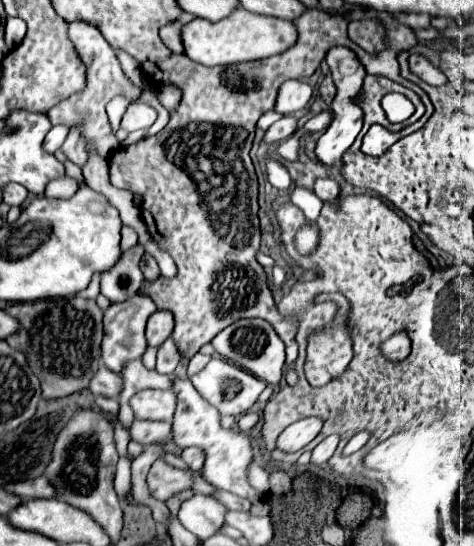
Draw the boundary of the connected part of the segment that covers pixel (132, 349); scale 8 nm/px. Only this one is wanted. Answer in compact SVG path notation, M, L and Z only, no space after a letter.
M134 294L124 302L110 304L110 308L104 312L104 340L102 340L102 362L106 368L110 368L112 372L120 372L126 362L142 358L148 346L144 338L146 320L154 310L156 310L156 304L152 302L150 296L144 296L144 294Z

